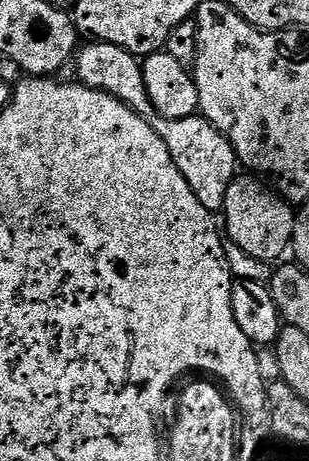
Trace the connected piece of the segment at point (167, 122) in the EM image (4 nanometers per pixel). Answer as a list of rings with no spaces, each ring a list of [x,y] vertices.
[[[106,42],[89,44],[81,50],[77,58],[77,74],[84,85],[96,90],[106,90],[111,96],[133,109],[134,112],[151,128],[155,128],[157,135],[167,144],[167,152],[171,152],[171,160],[183,172],[187,184],[191,184],[191,192],[195,192],[195,200],[203,204],[210,212],[221,212],[225,209],[225,197],[227,188],[233,183],[233,179],[239,170],[237,153],[233,145],[204,118],[194,116],[183,120],[171,120],[167,116],[159,116],[147,96],[147,84],[143,84],[143,72],[138,55],[129,54],[123,48],[112,46]]]

